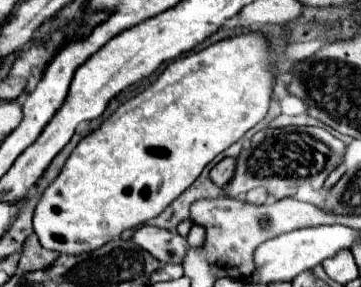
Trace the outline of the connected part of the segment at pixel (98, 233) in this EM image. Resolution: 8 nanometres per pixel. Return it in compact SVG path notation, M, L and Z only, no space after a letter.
M242 34L172 60L152 86L124 102L72 150L34 210L34 232L40 244L58 254L78 256L94 252L124 230L144 226L150 218L162 214L200 176L208 162L238 142L266 116L272 84L270 48L260 34Z

